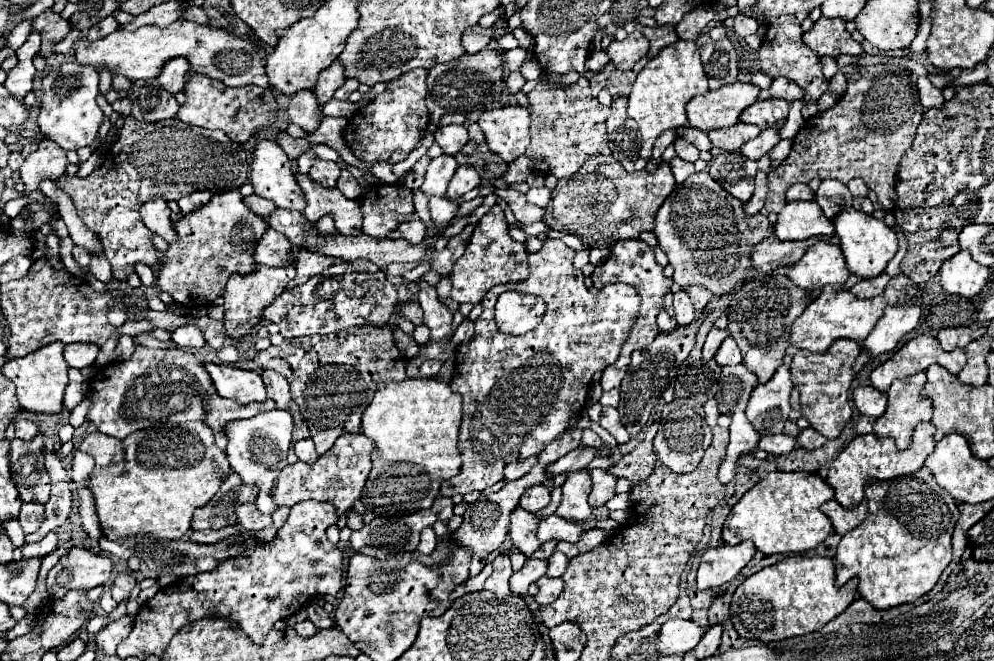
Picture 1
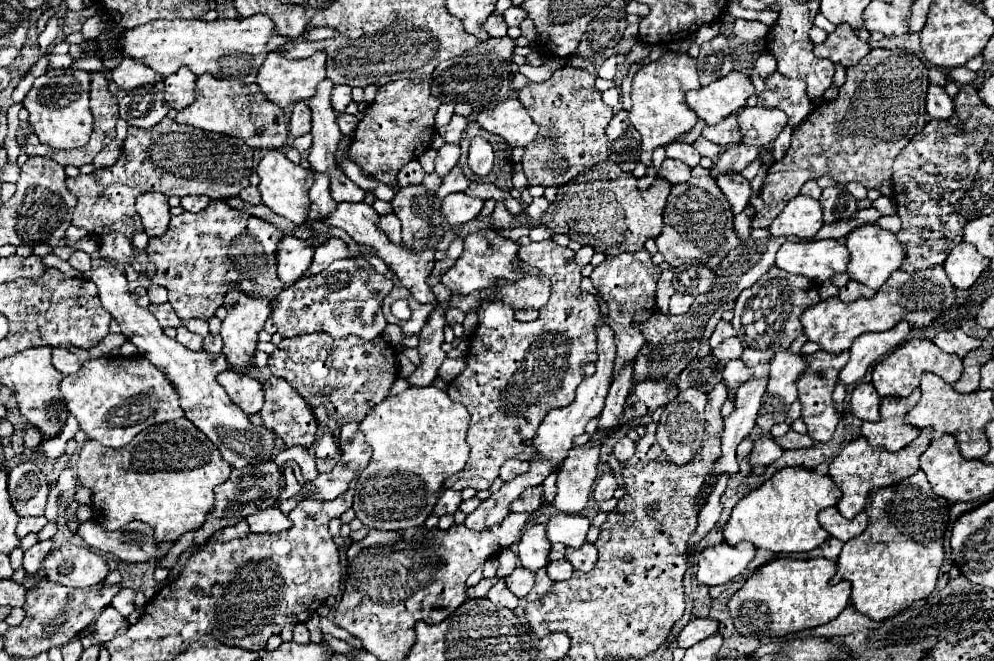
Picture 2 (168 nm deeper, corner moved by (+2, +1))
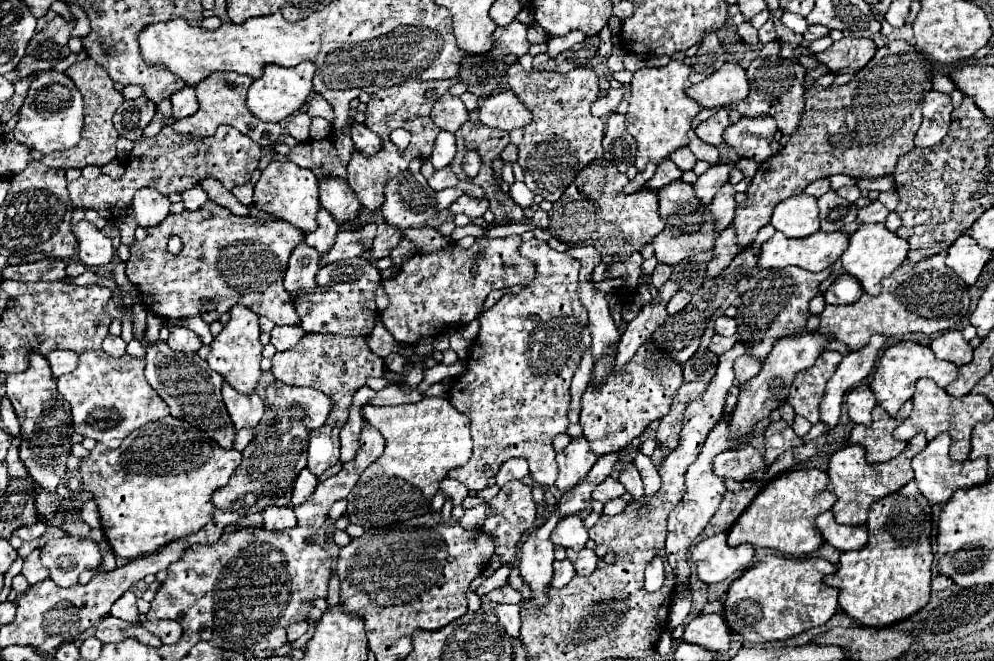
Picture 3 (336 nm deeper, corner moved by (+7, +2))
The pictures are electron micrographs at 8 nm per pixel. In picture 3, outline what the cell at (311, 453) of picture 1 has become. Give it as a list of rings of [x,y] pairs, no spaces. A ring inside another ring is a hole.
[[[302,469],[294,481],[294,493],[292,493],[292,505],[304,501],[308,495],[312,495],[312,491],[318,485],[318,477],[312,475],[308,469]]]

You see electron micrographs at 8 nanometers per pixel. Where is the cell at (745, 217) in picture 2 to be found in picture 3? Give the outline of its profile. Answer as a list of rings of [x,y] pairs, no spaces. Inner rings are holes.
[[[730,225],[730,227],[726,227],[726,229],[718,235],[718,239],[716,239],[716,245],[714,245],[714,249],[712,249],[714,257],[712,257],[712,261],[708,263],[708,277],[718,275],[718,273],[734,259],[736,251],[740,251],[740,247],[738,247],[738,243],[736,243],[736,229],[734,229],[734,225]]]

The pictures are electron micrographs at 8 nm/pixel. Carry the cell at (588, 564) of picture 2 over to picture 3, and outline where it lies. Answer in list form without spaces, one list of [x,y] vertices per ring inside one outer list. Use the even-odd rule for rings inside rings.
[[[568,549],[566,557],[574,565],[578,575],[590,575],[596,569],[596,563],[598,563],[598,557],[596,557],[596,553],[592,549],[584,549],[584,551]]]

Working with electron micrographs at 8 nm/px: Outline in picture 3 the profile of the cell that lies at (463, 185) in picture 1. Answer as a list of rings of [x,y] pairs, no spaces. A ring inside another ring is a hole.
[[[444,167],[444,169],[436,171],[436,173],[428,179],[428,183],[430,183],[430,187],[432,187],[434,191],[442,191],[442,189],[446,189],[446,187],[456,187],[458,177],[452,173],[450,167]]]

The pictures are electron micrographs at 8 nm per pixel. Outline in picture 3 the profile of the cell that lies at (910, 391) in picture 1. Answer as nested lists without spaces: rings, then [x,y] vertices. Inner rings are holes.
[[[906,401],[896,417],[890,417],[880,405],[876,405],[872,411],[872,425],[870,427],[854,425],[850,441],[866,449],[868,463],[890,461],[906,449],[906,443],[896,441],[892,437],[892,431],[910,415],[910,411],[912,411],[912,401]]]

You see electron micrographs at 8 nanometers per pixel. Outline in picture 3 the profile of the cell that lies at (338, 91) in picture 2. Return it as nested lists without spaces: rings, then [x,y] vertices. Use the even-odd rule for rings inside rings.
[[[314,93],[312,101],[308,103],[308,115],[310,115],[310,117],[324,117],[324,119],[328,119],[328,121],[334,119],[332,105],[324,99],[324,95],[318,95],[318,93]]]

